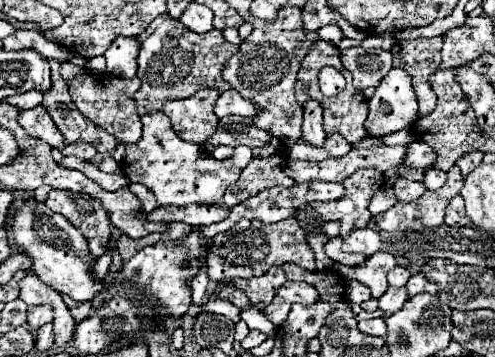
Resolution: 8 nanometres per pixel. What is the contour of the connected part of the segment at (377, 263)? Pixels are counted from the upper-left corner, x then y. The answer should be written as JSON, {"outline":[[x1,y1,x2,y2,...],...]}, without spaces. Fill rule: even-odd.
{"outline":[[380,251,374,253,372,257,368,257,362,265,354,265,354,267,346,267,346,265,336,265,336,273,340,273,342,279,356,279,360,283,364,283,366,287,370,287,372,297,380,297,386,289,386,275,390,269,394,269,398,265,398,257,388,253,388,251]]}

